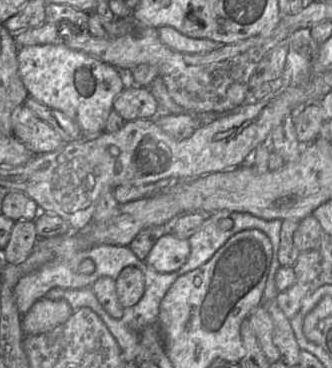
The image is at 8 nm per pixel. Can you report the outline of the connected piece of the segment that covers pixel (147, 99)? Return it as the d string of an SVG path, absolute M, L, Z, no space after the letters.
M128 84L115 98L113 110L125 122L138 119L154 119L158 115L157 102L149 89L132 84Z

